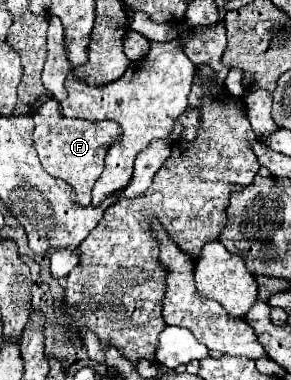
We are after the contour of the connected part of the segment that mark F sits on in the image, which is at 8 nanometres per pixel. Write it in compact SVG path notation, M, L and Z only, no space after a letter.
M48 100L34 114L34 146L40 156L42 168L74 190L78 206L90 206L90 192L94 182L100 178L104 168L104 156L112 140L120 138L120 126L116 122L88 122L78 118L64 118L60 114L58 102Z

